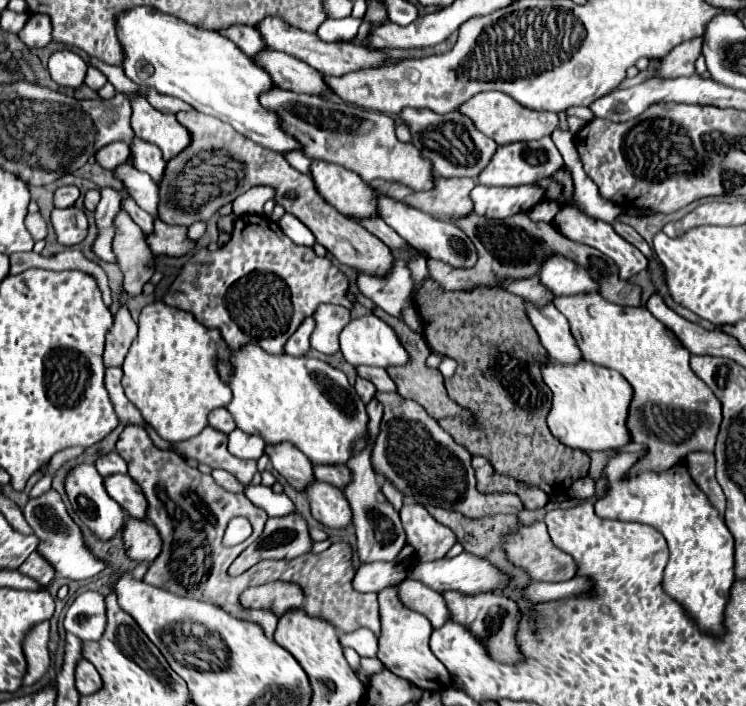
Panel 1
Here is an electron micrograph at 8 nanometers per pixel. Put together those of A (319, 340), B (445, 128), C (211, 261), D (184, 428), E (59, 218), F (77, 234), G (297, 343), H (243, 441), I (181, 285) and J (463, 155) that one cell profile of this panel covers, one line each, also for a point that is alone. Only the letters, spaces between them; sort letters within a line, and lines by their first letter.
A
B J
C I
D
E F
G
H

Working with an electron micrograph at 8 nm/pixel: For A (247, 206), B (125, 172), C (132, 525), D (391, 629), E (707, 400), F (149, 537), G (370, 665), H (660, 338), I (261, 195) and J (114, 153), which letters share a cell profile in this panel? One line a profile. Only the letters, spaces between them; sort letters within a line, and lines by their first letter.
A I
B
C F
D
E H
G
J

